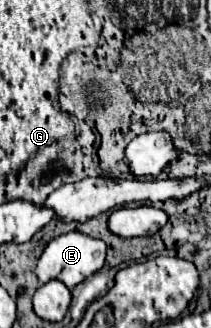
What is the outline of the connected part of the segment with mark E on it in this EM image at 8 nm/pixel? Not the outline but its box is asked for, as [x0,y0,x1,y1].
[37,230,105,288]

